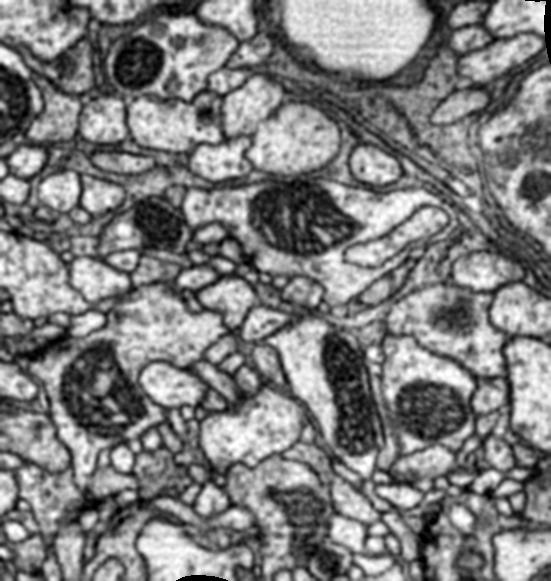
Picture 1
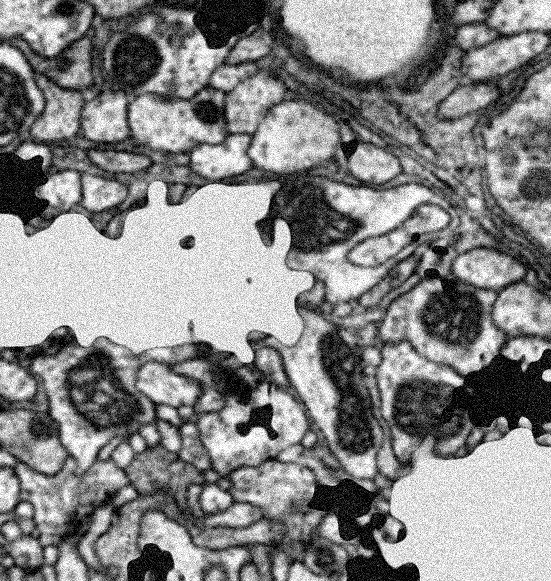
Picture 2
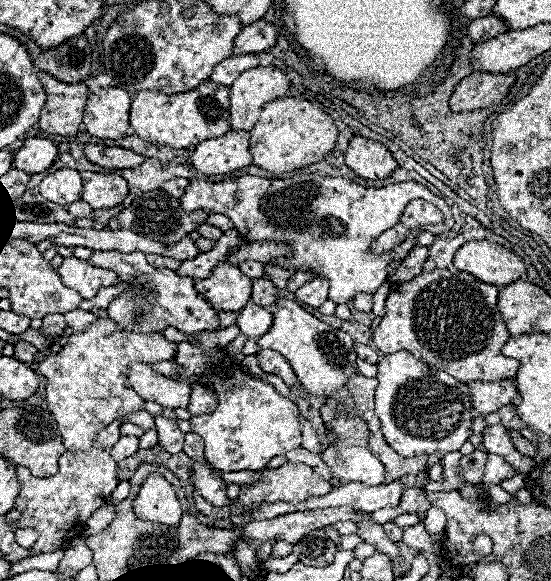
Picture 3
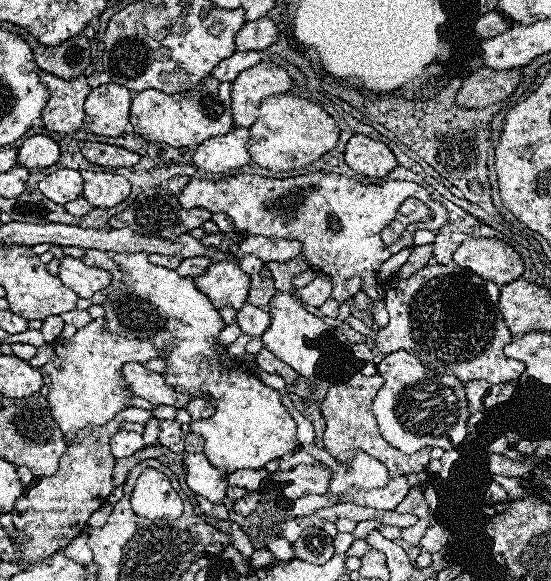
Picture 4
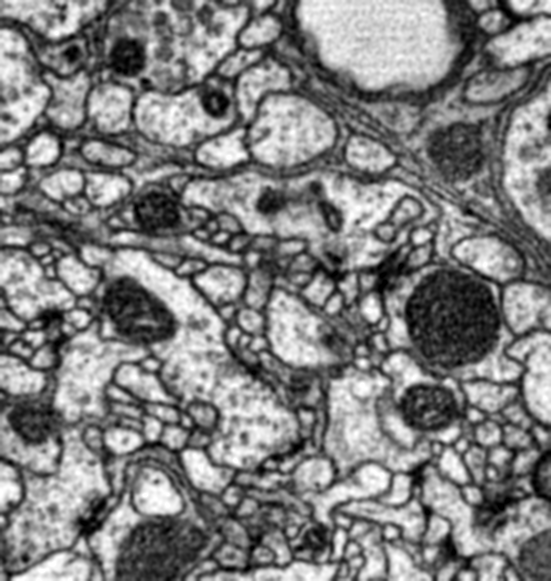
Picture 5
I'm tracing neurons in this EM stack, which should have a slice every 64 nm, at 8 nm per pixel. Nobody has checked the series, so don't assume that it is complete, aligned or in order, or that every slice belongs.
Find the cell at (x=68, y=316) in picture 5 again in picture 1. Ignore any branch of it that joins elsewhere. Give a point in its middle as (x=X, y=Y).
(x=92, y=321)

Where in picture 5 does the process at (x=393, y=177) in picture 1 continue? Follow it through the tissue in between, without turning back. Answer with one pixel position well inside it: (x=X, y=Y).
(x=368, y=155)

